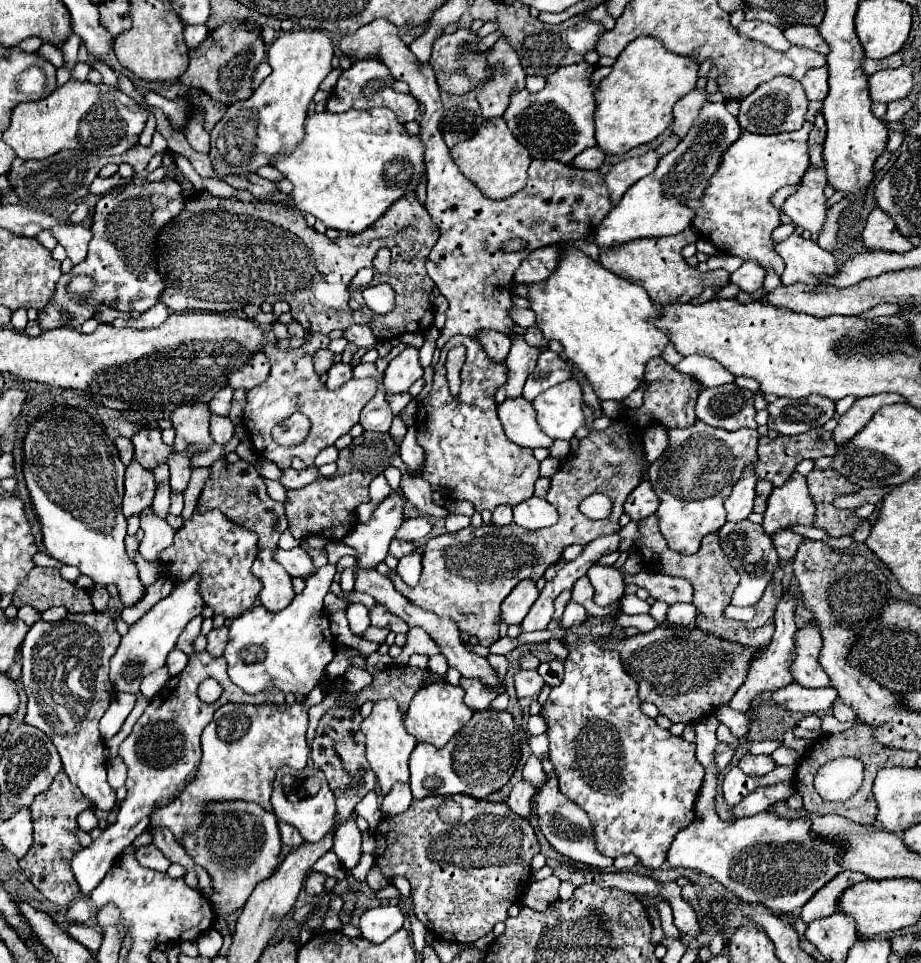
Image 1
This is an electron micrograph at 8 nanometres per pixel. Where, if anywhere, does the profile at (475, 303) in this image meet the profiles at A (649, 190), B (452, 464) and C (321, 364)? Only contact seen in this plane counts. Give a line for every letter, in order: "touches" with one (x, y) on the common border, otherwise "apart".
A: touches (603, 218)
B: touches (458, 335)
C: apart

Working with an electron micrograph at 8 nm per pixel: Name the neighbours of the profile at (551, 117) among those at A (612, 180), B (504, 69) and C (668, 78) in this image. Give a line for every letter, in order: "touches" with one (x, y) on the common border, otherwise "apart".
A: apart
B: touches (509, 99)
C: touches (595, 106)

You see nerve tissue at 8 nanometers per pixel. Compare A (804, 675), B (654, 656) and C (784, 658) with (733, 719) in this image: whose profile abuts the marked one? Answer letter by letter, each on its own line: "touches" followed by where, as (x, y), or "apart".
A: apart
B: touches (719, 706)
C: touches (736, 710)

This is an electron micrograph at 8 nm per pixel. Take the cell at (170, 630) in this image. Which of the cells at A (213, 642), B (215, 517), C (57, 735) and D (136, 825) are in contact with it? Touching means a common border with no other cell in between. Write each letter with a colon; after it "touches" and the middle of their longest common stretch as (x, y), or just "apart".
A: apart
B: touches (197, 588)
C: touches (109, 666)
D: touches (184, 628)

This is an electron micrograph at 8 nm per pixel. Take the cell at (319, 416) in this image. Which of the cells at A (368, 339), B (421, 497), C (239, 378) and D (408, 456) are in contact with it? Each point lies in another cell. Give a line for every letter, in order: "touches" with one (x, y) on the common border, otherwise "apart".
A: apart
B: apart
C: touches (268, 373)
D: apart

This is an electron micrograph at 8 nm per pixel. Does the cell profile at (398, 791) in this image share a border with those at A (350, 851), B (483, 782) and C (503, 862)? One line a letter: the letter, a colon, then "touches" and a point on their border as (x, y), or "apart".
A: apart
B: touches (410, 790)
C: touches (400, 812)

